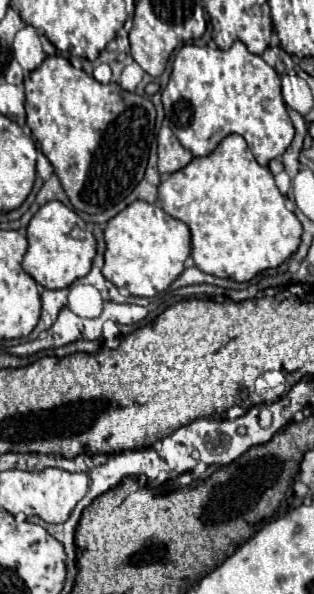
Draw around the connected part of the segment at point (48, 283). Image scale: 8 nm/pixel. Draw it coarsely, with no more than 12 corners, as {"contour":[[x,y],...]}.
{"contour":[[64,204],[28,224],[24,270],[44,288],[86,276],[96,238]]}

